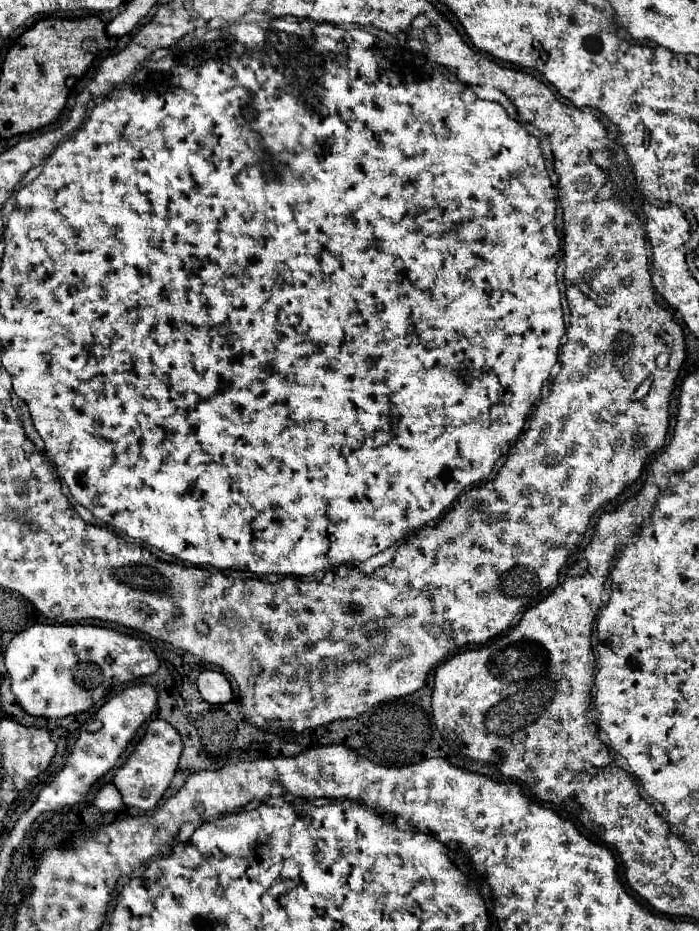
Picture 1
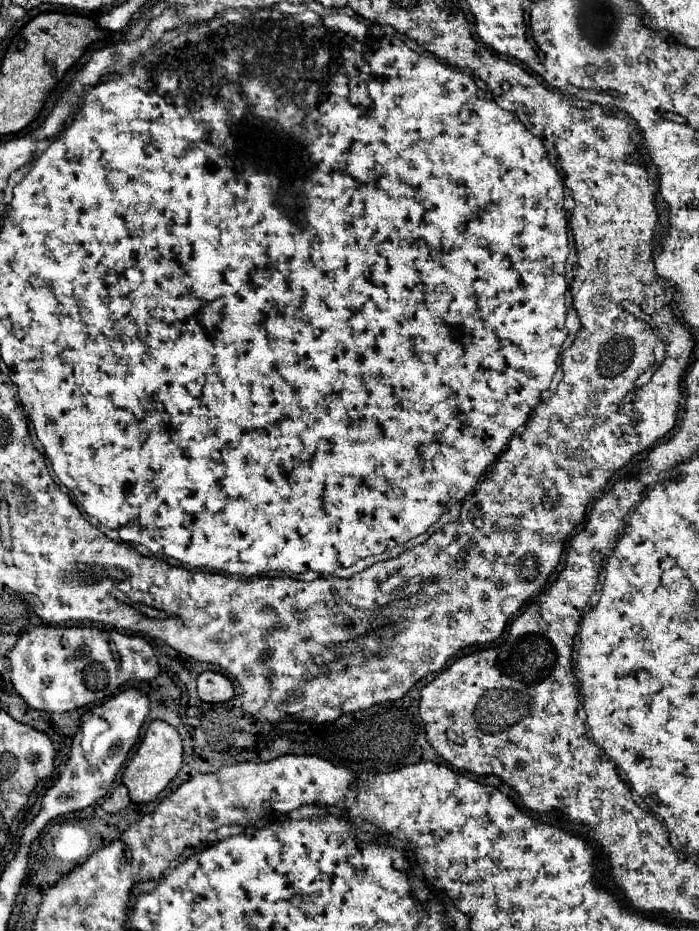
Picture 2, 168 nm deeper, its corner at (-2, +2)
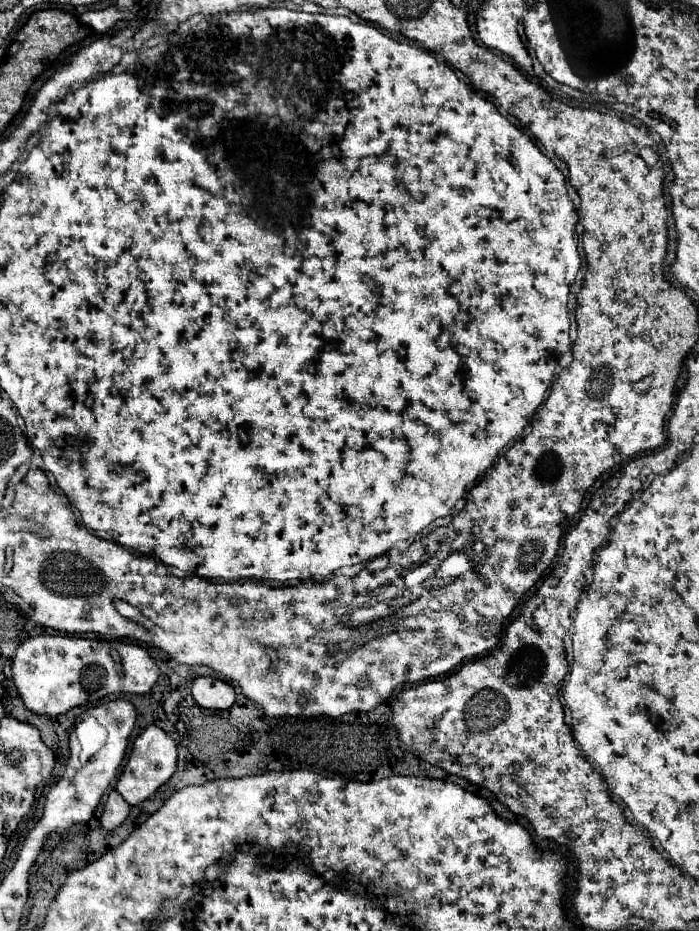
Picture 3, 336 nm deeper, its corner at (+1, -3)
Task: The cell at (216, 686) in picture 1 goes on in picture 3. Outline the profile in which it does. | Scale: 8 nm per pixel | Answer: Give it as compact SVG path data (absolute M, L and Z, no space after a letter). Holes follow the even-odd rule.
M198 677L192 685L192 697L200 707L206 709L228 709L236 693L230 683L214 677Z

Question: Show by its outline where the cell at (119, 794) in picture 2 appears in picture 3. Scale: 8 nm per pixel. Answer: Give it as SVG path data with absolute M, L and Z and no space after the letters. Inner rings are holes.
M110 791L106 805L104 805L104 813L100 817L100 823L106 831L112 831L124 823L128 813L130 813L130 805L120 797L118 791Z

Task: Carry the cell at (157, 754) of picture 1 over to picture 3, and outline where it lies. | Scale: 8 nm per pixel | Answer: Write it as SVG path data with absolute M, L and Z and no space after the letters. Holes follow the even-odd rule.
M146 727L132 743L132 751L128 755L128 763L116 783L116 791L130 803L138 805L146 801L154 791L158 791L176 771L176 743L170 735L166 735L160 727Z

